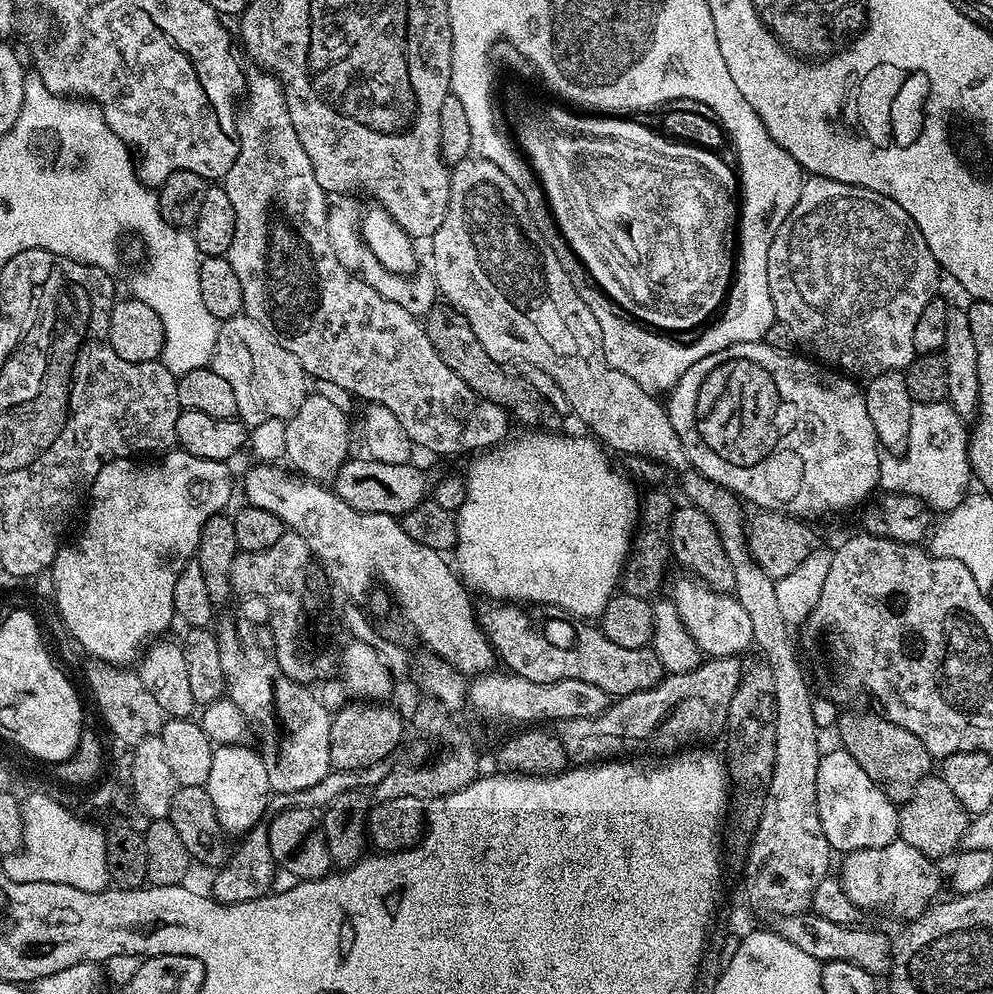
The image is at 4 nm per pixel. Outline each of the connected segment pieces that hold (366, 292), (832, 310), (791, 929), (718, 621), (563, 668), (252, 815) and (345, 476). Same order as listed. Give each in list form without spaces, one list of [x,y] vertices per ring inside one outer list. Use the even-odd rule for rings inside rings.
[[[256,70],[253,73],[253,76],[247,77],[242,107],[236,118],[236,134],[240,138],[238,158],[234,158],[234,166],[230,166],[228,173],[222,177],[222,186],[230,198],[230,203],[234,205],[234,242],[230,242],[227,258],[230,266],[234,266],[234,274],[238,274],[238,282],[242,282],[243,315],[254,318],[254,322],[262,322],[262,326],[266,326],[266,330],[270,330],[278,338],[278,342],[286,346],[286,350],[290,350],[290,354],[294,354],[298,362],[302,362],[304,371],[309,377],[316,379],[317,376],[318,379],[325,380],[326,383],[333,384],[344,392],[353,392],[368,404],[386,406],[386,410],[390,410],[394,418],[402,422],[402,427],[406,429],[406,434],[410,434],[413,445],[417,449],[425,448],[426,451],[437,452],[440,456],[456,456],[459,452],[476,454],[481,450],[497,447],[508,432],[509,409],[480,397],[458,374],[450,370],[450,366],[442,362],[438,350],[434,350],[428,337],[427,327],[414,314],[410,314],[410,310],[398,306],[398,302],[390,302],[390,298],[382,298],[382,294],[378,294],[378,290],[374,290],[374,286],[370,286],[367,279],[361,278],[357,273],[348,272],[346,266],[338,262],[338,257],[334,255],[334,250],[330,246],[328,233],[330,196],[322,190],[322,186],[318,186],[318,178],[314,178],[314,166],[310,166],[310,158],[306,158],[306,150],[302,150],[302,142],[298,142],[298,130],[294,130],[294,121],[290,118],[290,110],[284,97],[284,88],[275,76],[263,70]]]
[[[813,175],[805,179],[794,210],[774,234],[770,262],[766,262],[777,321],[790,326],[797,341],[812,348],[811,355],[817,361],[852,378],[903,372],[912,365],[918,355],[914,350],[914,326],[926,302],[937,299],[940,276],[942,269],[930,254],[922,230],[898,202],[869,188]]]
[[[809,910],[799,912],[793,916],[781,916],[775,921],[775,931],[779,932],[786,942],[794,942],[798,950],[810,954],[810,958],[818,961],[845,960],[854,962],[854,966],[862,966],[862,970],[870,970],[877,978],[883,977],[892,966],[893,941],[888,940],[884,932],[875,932],[872,928],[860,928],[861,926],[849,926],[838,922],[829,922],[827,918],[817,916]]]
[[[680,574],[672,584],[670,599],[678,610],[678,618],[694,638],[705,657],[739,657],[749,647],[753,647],[754,626],[750,626],[750,614],[742,610],[735,595],[714,592],[688,574]]]
[[[488,602],[485,605],[478,612],[480,628],[488,635],[499,663],[505,664],[503,667],[509,673],[530,682],[553,684],[576,678],[578,682],[599,686],[608,692],[609,697],[617,698],[653,687],[666,675],[651,647],[618,646],[618,642],[610,642],[610,638],[606,638],[603,631],[596,627],[582,629],[576,644],[567,648],[564,644],[547,640],[538,629],[532,628],[532,620],[521,605],[515,602]]]
[[[244,742],[217,744],[213,747],[210,760],[210,778],[206,787],[210,802],[214,802],[218,820],[229,834],[247,834],[255,824],[261,823],[262,817],[268,811],[270,789],[263,755],[246,745]]]
[[[349,458],[334,477],[334,491],[342,502],[354,506],[359,512],[373,512],[374,514],[390,514],[403,518],[414,506],[423,500],[429,499],[430,484],[428,476],[420,468],[415,468],[415,463],[387,464],[371,458],[355,460]]]

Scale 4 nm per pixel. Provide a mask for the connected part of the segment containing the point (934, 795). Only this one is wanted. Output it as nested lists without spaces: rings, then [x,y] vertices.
[[[929,774],[914,790],[912,797],[899,805],[898,811],[899,839],[910,842],[914,850],[929,858],[948,855],[951,857],[960,848],[970,823],[970,814],[964,809],[962,802],[954,798],[954,790],[950,790],[950,786],[946,786],[946,782],[936,774]]]

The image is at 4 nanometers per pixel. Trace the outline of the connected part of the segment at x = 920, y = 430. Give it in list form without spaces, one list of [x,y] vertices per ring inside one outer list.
[[[948,402],[913,403],[908,448],[902,454],[881,455],[879,487],[888,494],[917,496],[929,509],[940,514],[954,510],[974,484],[968,461],[970,432],[964,426],[965,419]]]

